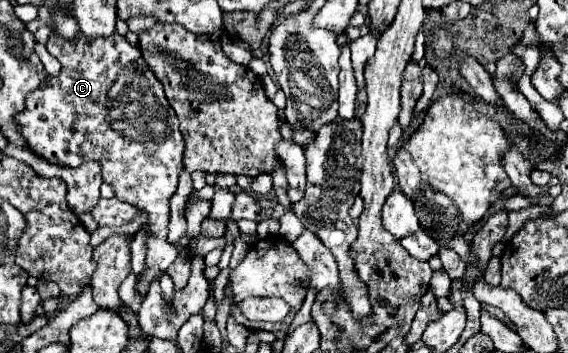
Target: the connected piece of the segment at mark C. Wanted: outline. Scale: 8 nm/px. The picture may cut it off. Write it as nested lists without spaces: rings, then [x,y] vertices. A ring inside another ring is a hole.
[[[51,34],[47,50],[61,62],[61,76],[49,78],[47,88],[29,94],[27,108],[23,114],[17,114],[17,122],[21,124],[21,132],[25,134],[25,140],[29,140],[29,146],[55,164],[77,168],[87,160],[101,162],[103,180],[113,186],[117,198],[147,212],[151,234],[147,240],[147,268],[143,272],[143,280],[137,282],[139,294],[145,296],[151,280],[159,272],[165,272],[179,256],[179,250],[173,244],[167,244],[169,198],[177,190],[177,178],[183,170],[185,140],[179,132],[179,120],[165,98],[163,84],[155,78],[141,52],[133,48],[127,38],[113,34],[109,40],[91,40],[79,34],[71,42]]]

